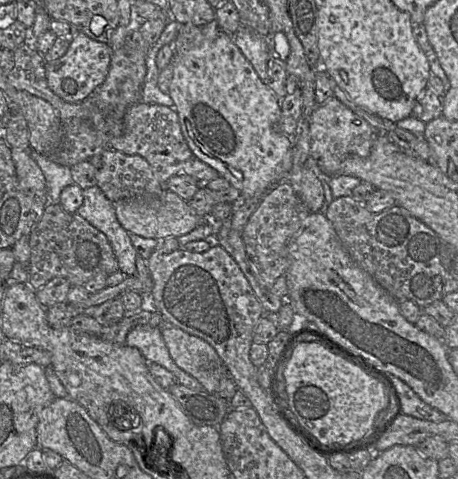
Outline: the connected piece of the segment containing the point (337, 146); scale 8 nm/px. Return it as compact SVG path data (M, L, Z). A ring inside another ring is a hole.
M336 96L317 105L310 119L311 157L320 171L332 177L339 174L344 159L355 154L366 157L376 136L376 131L362 117L356 115L349 107L343 104Z

